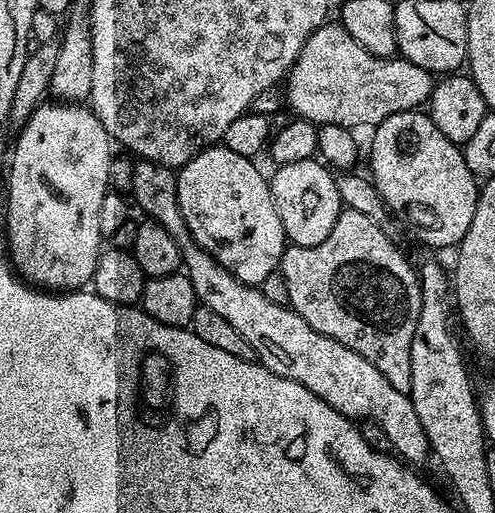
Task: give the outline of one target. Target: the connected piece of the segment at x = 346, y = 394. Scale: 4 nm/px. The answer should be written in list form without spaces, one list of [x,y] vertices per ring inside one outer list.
[[[139,161],[134,164],[130,198],[144,211],[146,218],[153,223],[160,223],[179,242],[179,253],[185,274],[193,285],[196,300],[202,306],[213,309],[220,317],[225,317],[249,345],[253,345],[255,359],[281,377],[289,377],[289,381],[297,381],[297,385],[305,385],[309,393],[321,397],[325,405],[333,405],[337,413],[347,416],[352,421],[372,419],[379,423],[385,438],[391,442],[390,450],[402,457],[408,464],[419,465],[423,458],[428,458],[431,446],[425,437],[425,429],[421,429],[421,421],[417,417],[417,409],[413,409],[410,394],[393,389],[361,353],[353,353],[341,341],[333,341],[333,337],[325,337],[317,333],[290,306],[273,305],[269,297],[255,285],[237,281],[209,253],[202,251],[192,239],[185,225],[185,217],[181,217],[181,209],[177,205],[175,192],[176,172],[169,167],[161,167],[157,163]]]

